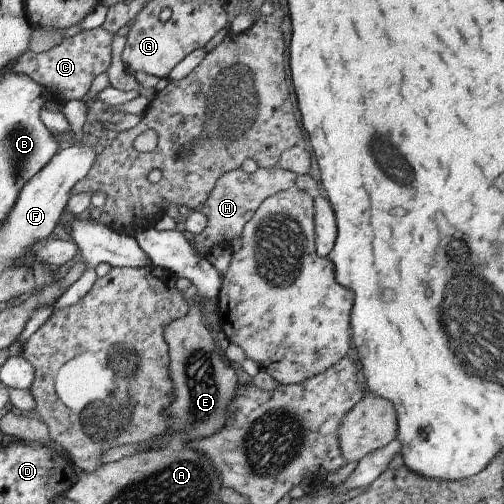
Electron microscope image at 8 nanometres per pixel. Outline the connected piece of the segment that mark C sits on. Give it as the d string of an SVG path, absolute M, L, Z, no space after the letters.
M101 27L79 31L74 36L65 37L55 48L41 54L31 51L21 53L11 63L11 70L16 73L29 75L32 81L41 85L45 90L46 98L61 103L68 100L80 100L89 90L93 78L101 72L106 72L110 65L110 44L114 34Z

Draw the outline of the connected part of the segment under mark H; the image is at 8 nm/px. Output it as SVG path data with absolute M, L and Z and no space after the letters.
M279 166L271 168L257 167L251 174L243 172L241 167L224 172L215 180L208 197L201 203L202 207L200 211L206 216L206 225L199 234L190 237L193 248L200 250L199 255L205 256L205 254L211 251L212 246L229 247L230 241L233 240L233 238L239 238L243 225L252 217L253 211L259 204L268 196L293 187L295 177L296 174L294 172L283 170Z

